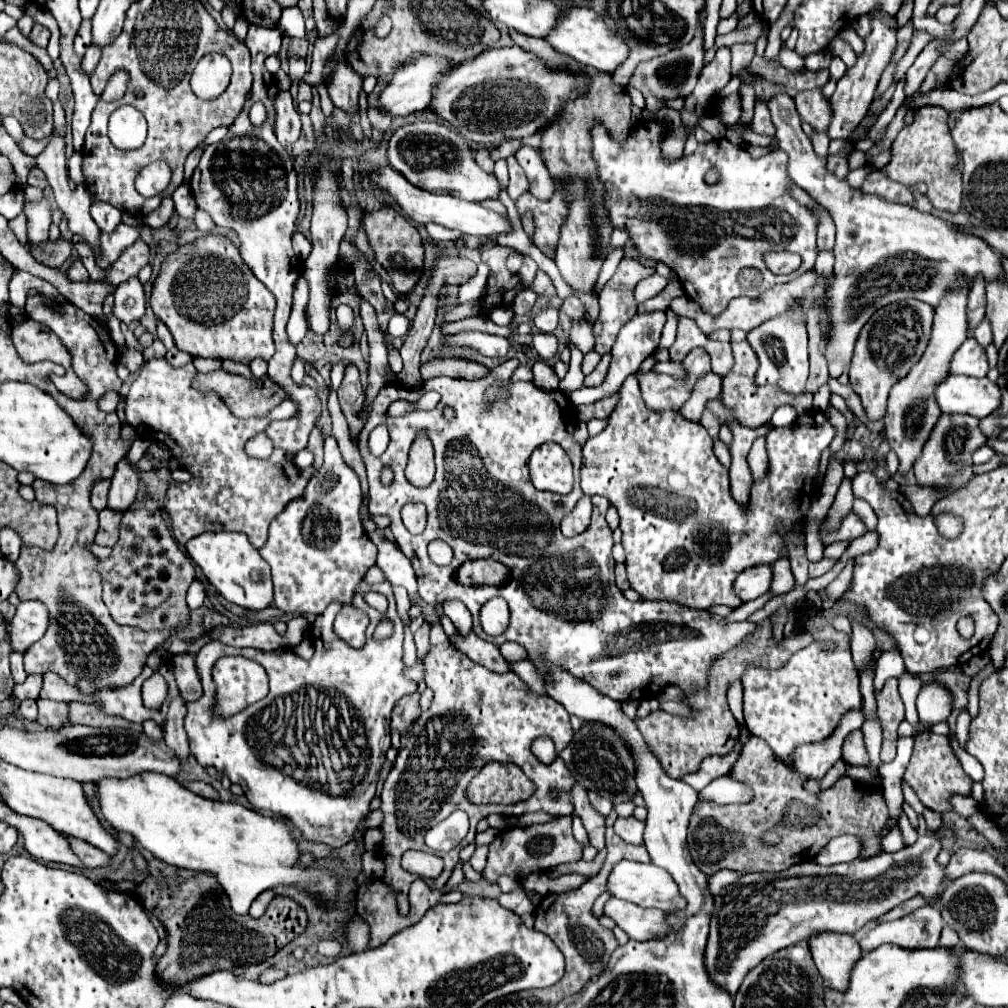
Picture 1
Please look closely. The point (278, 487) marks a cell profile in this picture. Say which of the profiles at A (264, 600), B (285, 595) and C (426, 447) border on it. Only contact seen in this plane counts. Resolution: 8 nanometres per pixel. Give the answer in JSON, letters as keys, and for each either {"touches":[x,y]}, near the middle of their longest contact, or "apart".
{"A":{"touches":[225,530]},"B":{"touches":[283,509]},"C":"apart"}

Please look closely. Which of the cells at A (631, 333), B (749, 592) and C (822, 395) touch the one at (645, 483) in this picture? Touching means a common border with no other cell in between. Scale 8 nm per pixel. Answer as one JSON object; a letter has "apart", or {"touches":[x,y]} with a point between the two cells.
{"A":{"touches":[625,379]},"B":{"touches":[740,573]},"C":{"touches":[819,410]}}

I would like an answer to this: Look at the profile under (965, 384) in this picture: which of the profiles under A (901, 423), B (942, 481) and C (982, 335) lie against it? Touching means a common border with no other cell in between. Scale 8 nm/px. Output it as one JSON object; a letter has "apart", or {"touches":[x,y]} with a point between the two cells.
{"A":{"touches":[933,394]},"B":{"touches":[961,413]},"C":"apart"}

